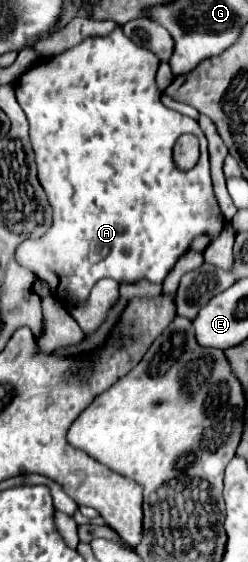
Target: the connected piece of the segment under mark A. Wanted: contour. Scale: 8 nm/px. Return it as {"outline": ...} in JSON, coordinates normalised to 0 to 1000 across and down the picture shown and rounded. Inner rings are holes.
{"outline":[[[476,46],[452,60],[435,64],[387,64],[387,68],[355,68],[331,78],[210,100],[194,107],[177,107],[169,114],[153,114],[145,121],[129,121],[121,128],[105,128],[81,146],[65,149],[65,174],[89,189],[89,196],[113,206],[121,217],[121,253],[129,263],[145,270],[145,292],[153,292],[153,317],[169,335],[194,345],[194,356],[210,363],[218,374],[218,399],[210,406],[185,413],[177,423],[161,427],[97,427],[73,438],[65,459],[81,470],[129,477],[145,484],[145,491],[161,498],[177,498],[210,523],[226,530],[258,530],[258,527],[298,527],[306,534],[347,534],[363,523],[363,512],[403,498],[403,495],[452,495],[468,502],[548,502],[573,495],[597,495],[605,502],[653,502],[669,495],[669,488],[694,480],[694,473],[710,470],[710,463],[758,445],[766,431],[798,420],[798,416],[847,416],[847,423],[871,423],[887,416],[887,409],[903,406],[903,388],[887,381],[879,359],[863,352],[855,342],[855,320],[847,320],[847,292],[839,292],[839,267],[831,267],[831,242],[815,238],[806,224],[790,214],[734,206],[702,196],[677,196],[653,181],[645,181],[645,160],[629,153],[629,125],[637,125],[645,107],[629,107],[629,100],[613,100],[613,93],[597,93],[597,85],[565,85],[548,78],[532,78],[532,71],[516,71],[492,57],[492,50]],[[734,238],[782,238],[806,249],[806,281],[798,292],[758,302],[734,306],[702,295],[694,288],[694,256],[710,253],[710,246],[726,246]]]}

